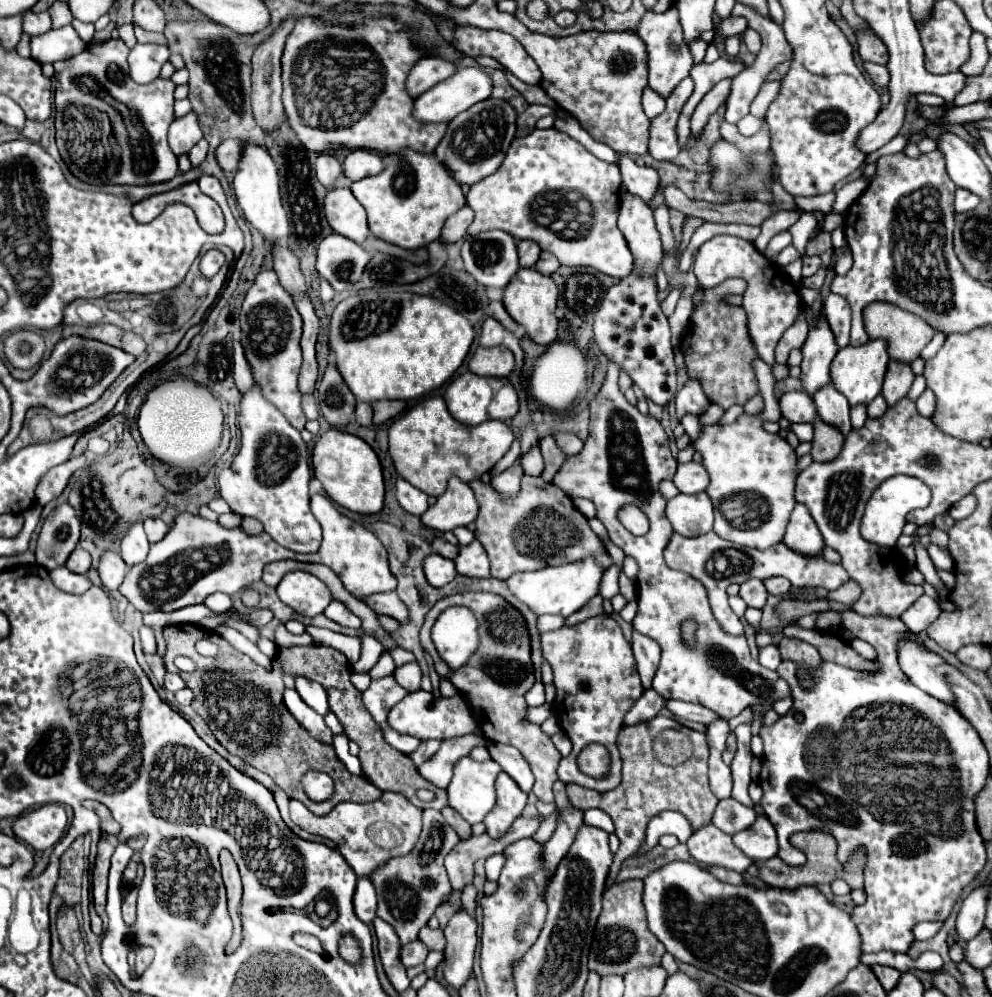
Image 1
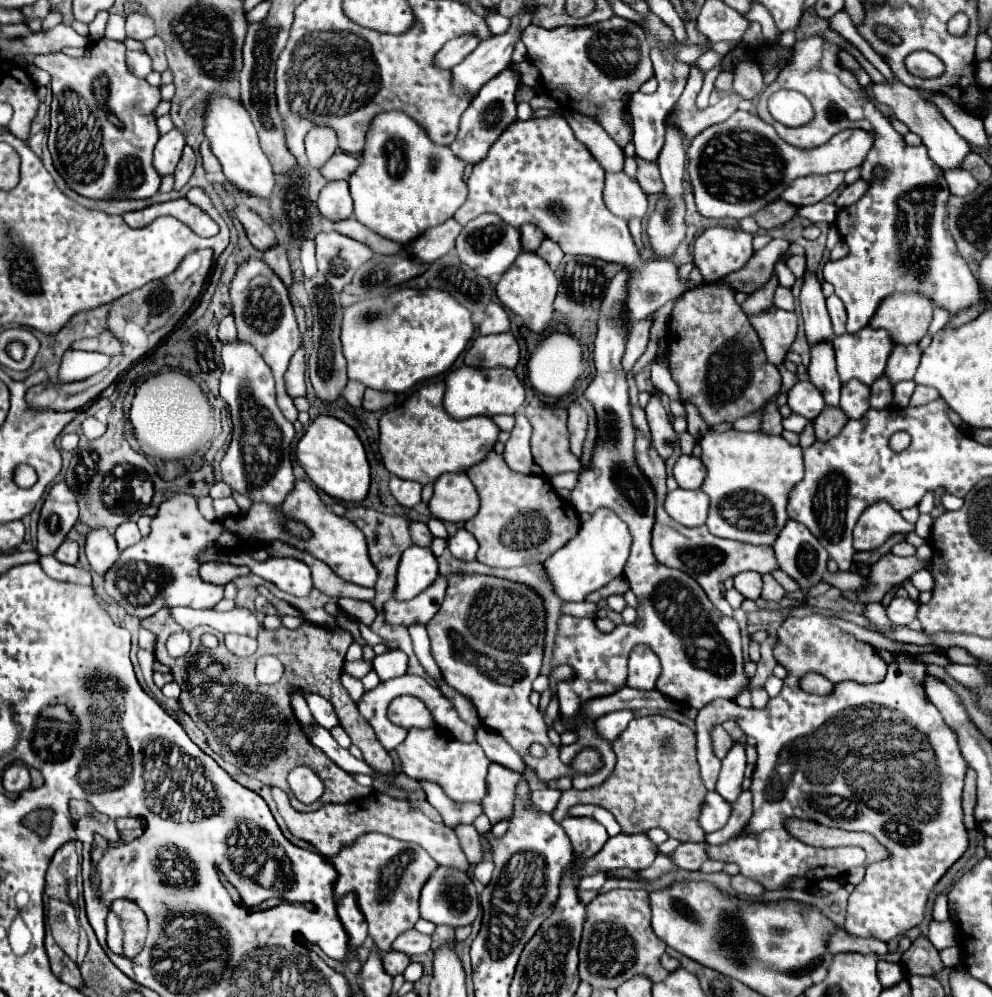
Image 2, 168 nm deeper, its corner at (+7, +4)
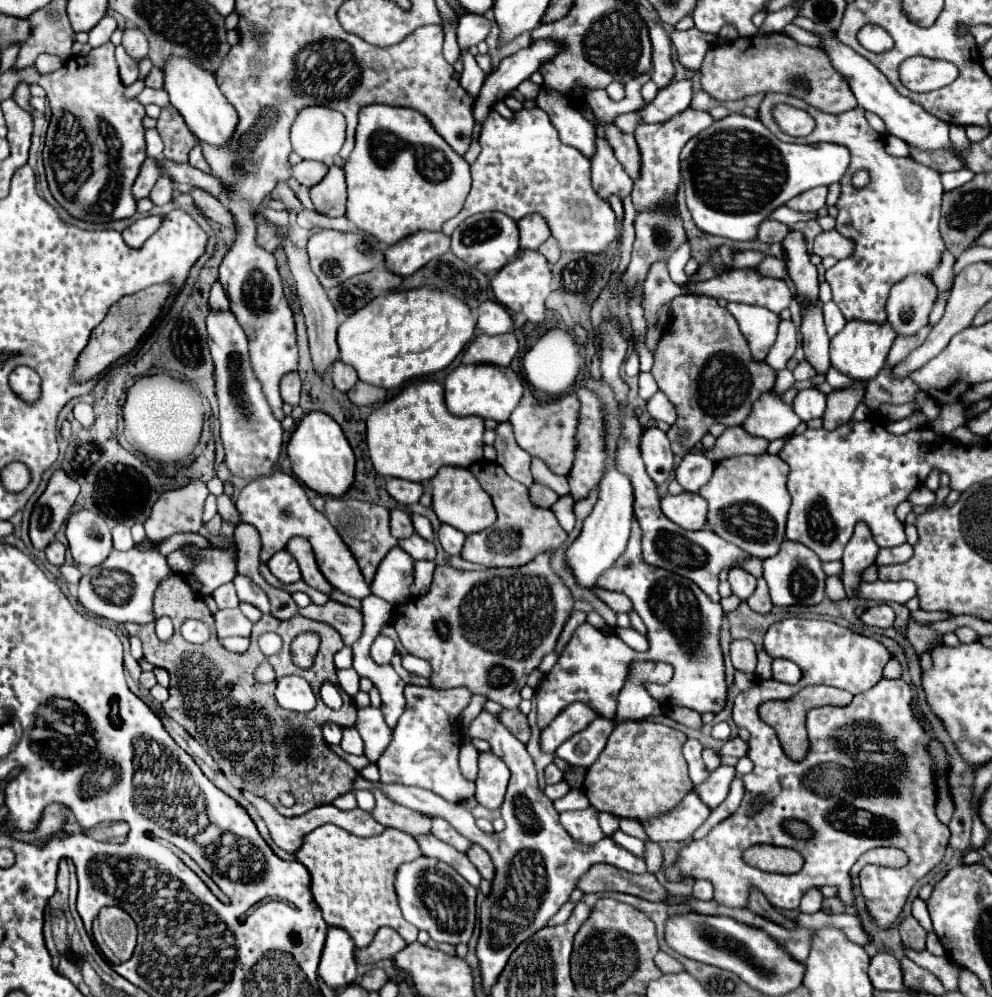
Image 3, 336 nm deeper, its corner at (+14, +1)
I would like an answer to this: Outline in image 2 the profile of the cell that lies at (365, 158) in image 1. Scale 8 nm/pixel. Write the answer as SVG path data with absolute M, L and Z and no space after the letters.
M335 153L321 169L319 173L327 179L327 181L335 181L335 179L349 179L353 169L357 169L359 161L353 155L347 153Z

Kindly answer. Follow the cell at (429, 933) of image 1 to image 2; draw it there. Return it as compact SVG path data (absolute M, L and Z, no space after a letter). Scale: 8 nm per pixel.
M409 929L393 941L391 949L401 951L405 955L421 955L421 953L427 953L431 949L431 937L419 933L417 929Z

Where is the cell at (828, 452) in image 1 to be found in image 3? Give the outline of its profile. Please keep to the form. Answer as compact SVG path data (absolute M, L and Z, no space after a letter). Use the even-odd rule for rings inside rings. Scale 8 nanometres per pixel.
M854 382L846 390L834 390L832 394L828 394L826 412L822 416L822 420L824 420L822 428L834 430L834 428L842 426L844 422L848 422L852 418L854 408L858 406L858 400L862 400L862 392L864 392L864 382ZM854 388L856 388L856 404L854 404Z

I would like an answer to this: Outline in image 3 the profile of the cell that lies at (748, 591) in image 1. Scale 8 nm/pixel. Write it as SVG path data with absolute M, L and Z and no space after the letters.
M732 568L728 572L728 582L732 586L732 592L740 598L740 600L748 600L752 596L752 592L756 590L756 578L752 574L748 574L742 568Z

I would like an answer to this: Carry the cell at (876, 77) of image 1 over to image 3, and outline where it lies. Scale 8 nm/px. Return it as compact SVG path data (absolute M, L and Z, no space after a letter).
M786 34L736 38L728 46L716 44L708 50L700 72L704 90L720 102L738 100L758 92L782 92L802 98L808 104L830 114L840 114L858 106L854 94L850 92L850 84L846 84L846 80L842 80L842 76L830 68L826 54L818 48L796 44L796 40Z

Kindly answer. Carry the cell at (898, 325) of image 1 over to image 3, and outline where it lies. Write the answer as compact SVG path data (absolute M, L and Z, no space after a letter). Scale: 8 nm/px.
M910 274L894 284L886 302L886 320L898 336L914 336L928 324L928 314L936 300L936 288L930 276Z

